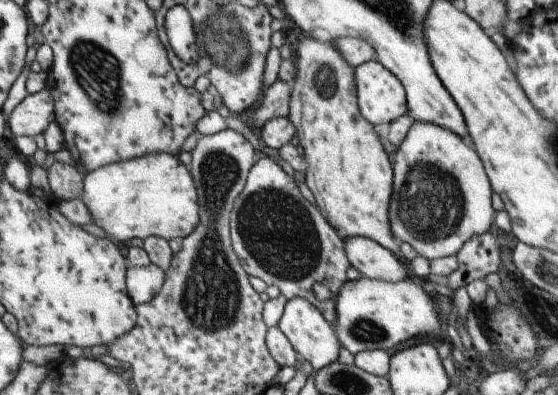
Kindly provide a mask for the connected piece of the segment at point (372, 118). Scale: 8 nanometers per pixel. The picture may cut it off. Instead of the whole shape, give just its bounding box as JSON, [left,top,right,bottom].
[355,59,407,125]

